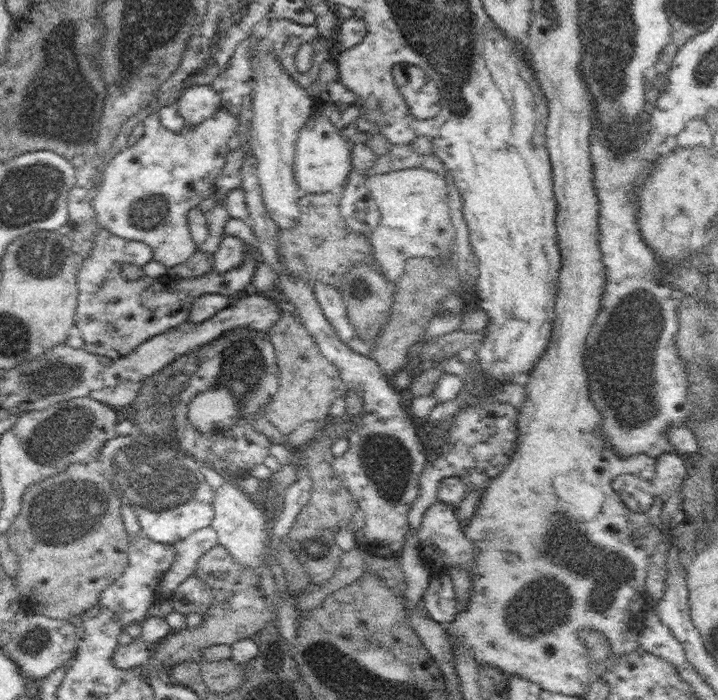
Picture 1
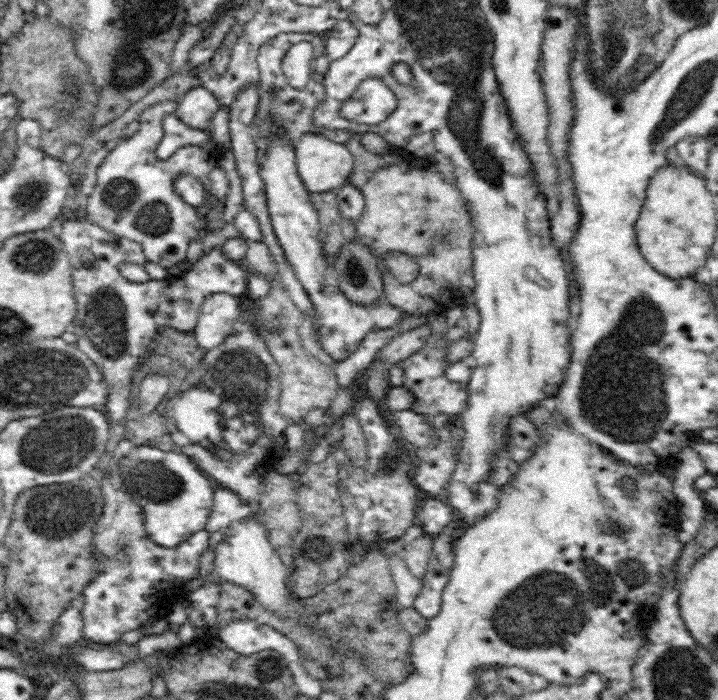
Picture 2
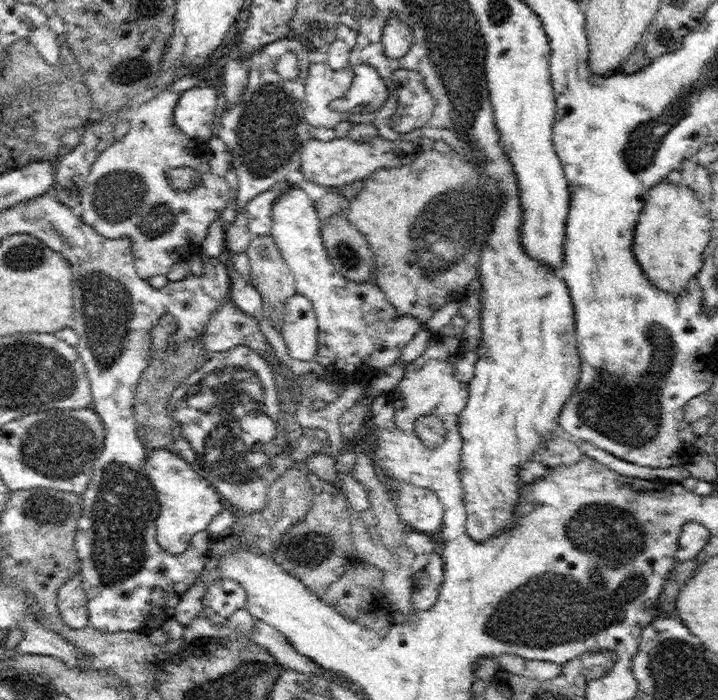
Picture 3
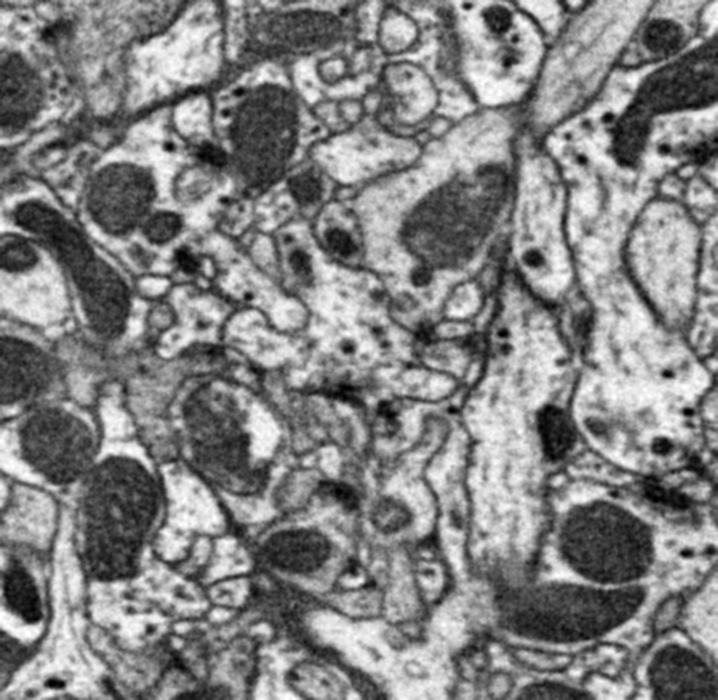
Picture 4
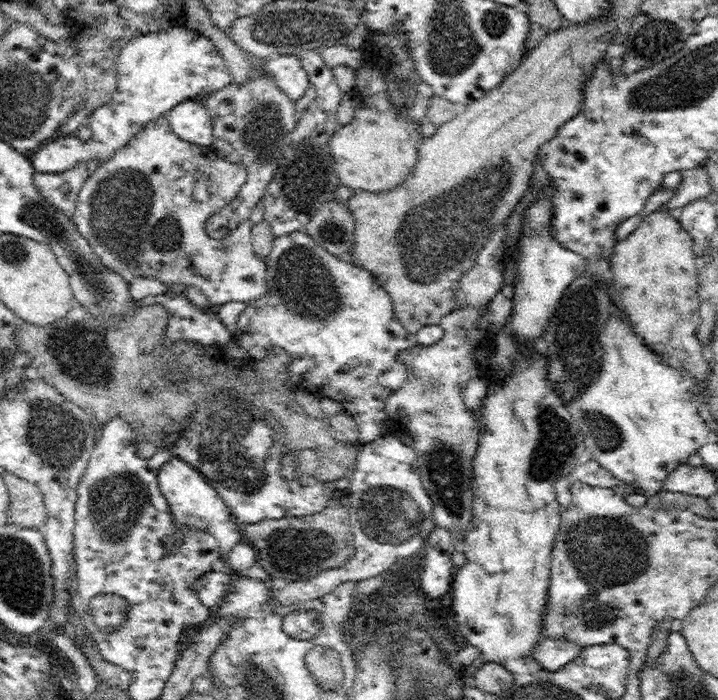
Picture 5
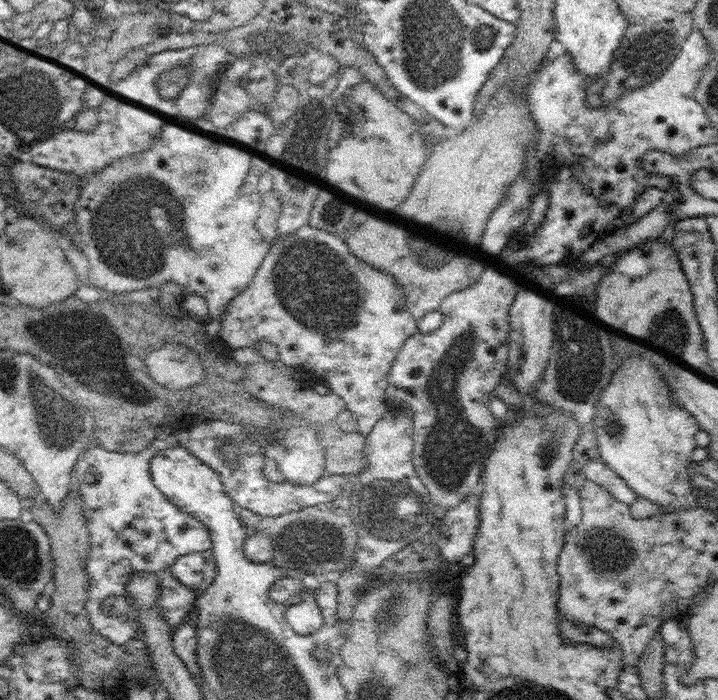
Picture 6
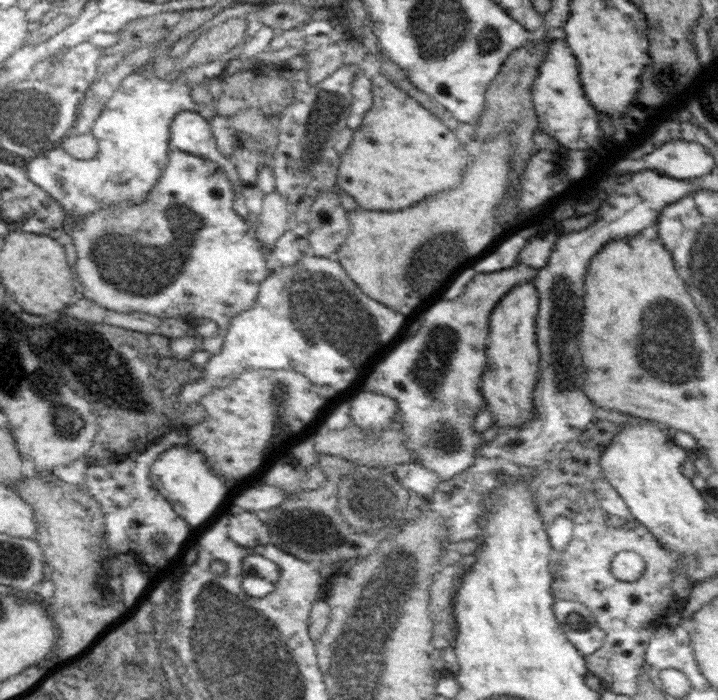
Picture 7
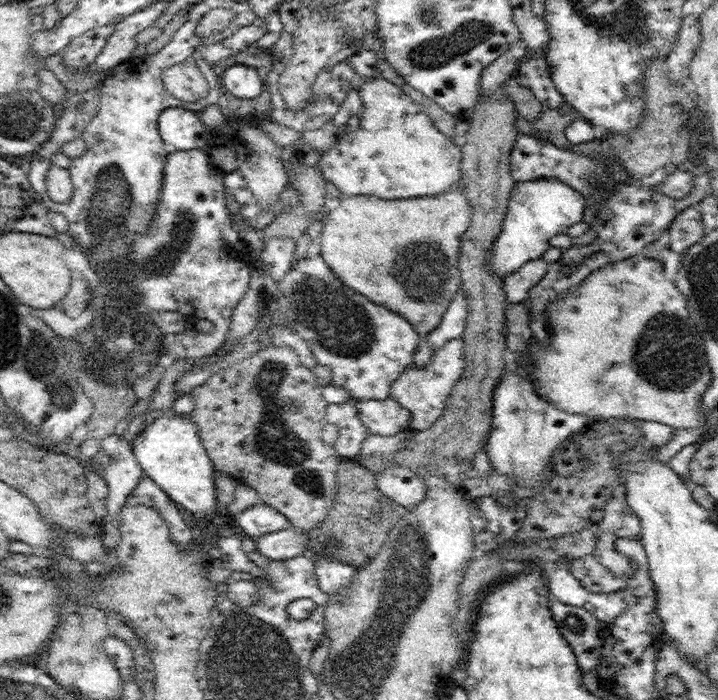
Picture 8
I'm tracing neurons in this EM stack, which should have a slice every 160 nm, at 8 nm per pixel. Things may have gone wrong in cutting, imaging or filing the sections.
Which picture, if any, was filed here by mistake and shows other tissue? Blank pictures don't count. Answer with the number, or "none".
none

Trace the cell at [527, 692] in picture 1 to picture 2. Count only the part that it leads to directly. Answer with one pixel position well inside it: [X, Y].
[515, 681]

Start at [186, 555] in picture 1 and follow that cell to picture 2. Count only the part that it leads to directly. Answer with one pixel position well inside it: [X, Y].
[227, 506]

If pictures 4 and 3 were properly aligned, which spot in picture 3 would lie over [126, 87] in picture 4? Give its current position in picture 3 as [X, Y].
[126, 87]

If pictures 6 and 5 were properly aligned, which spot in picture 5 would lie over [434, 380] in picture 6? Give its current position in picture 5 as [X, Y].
[429, 390]

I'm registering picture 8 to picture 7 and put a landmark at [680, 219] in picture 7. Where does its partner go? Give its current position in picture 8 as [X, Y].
[692, 232]

